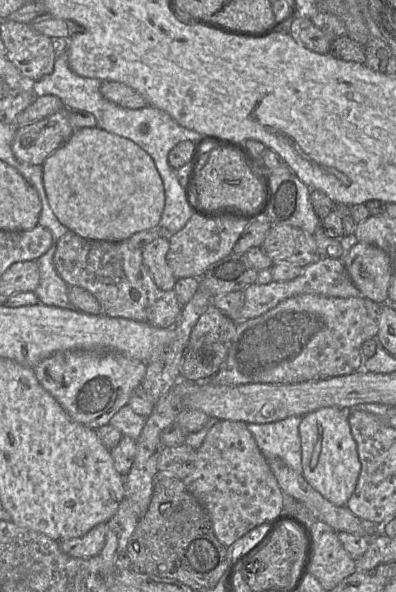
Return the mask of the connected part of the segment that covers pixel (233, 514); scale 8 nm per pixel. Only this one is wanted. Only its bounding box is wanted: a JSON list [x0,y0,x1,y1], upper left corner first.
[183,421,284,547]

